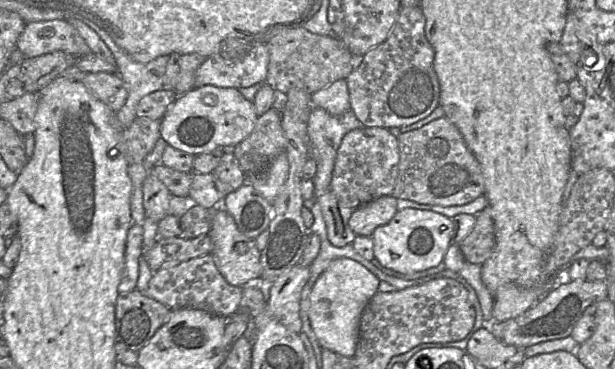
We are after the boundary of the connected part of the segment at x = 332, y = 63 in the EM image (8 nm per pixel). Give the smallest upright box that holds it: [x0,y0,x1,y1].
[265,26,355,94]

